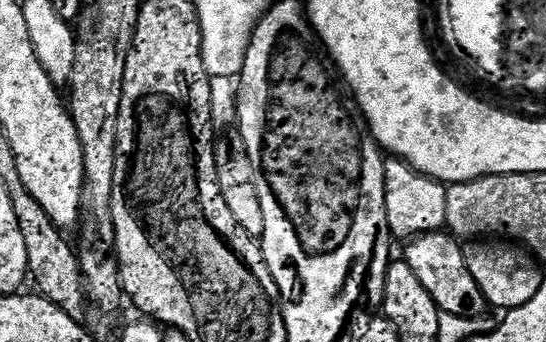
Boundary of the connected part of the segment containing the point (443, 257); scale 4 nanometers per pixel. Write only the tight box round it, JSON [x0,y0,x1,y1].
[404,231,487,318]

